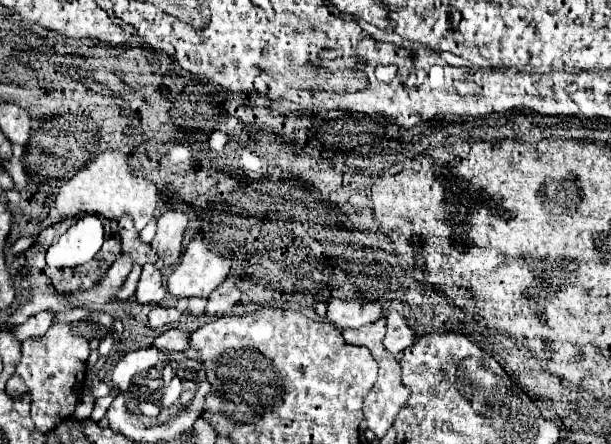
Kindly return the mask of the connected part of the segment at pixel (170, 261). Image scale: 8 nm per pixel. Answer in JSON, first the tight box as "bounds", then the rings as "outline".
{"bounds":[152,212,188,266],"outline":[[[164,212],[158,218],[158,230],[152,240],[152,248],[164,266],[174,266],[182,252],[182,236],[188,226],[188,216],[184,212]]]}

